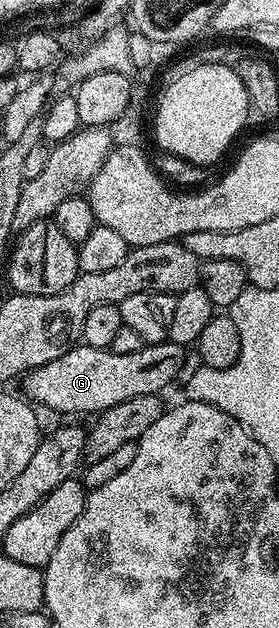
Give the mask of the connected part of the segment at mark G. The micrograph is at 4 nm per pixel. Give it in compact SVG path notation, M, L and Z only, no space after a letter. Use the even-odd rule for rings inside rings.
M83 342L71 348L62 358L54 358L41 368L23 377L23 395L33 405L45 404L56 412L105 412L110 406L118 406L118 402L126 402L130 398L138 398L138 394L160 394L163 388L168 388L176 380L176 375L184 368L185 345L165 342L163 344L146 344L142 350L134 354L114 354L106 348L91 348Z

